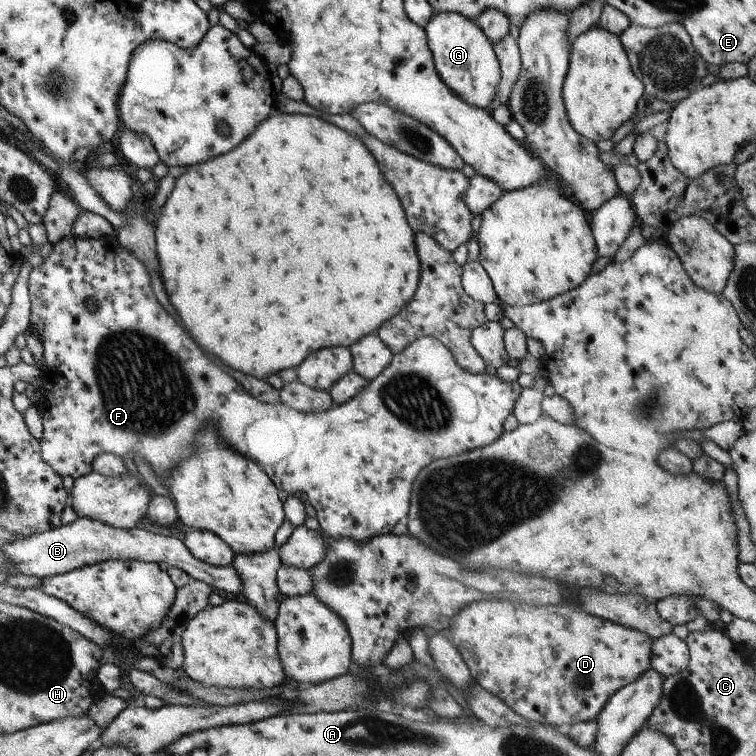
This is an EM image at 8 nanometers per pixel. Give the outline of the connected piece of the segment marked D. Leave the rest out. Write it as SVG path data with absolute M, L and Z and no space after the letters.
M493 598L485 601L471 601L470 604L467 604L454 614L450 621L449 628L447 628L445 633L452 645L459 652L461 658L463 658L463 662L465 662L465 666L467 666L474 683L481 686L481 689L485 690L485 692L489 692L489 694L493 694L495 698L499 698L512 712L525 718L526 721L535 724L545 724L551 727L561 726L561 724L568 724L571 726L579 722L596 720L605 702L607 702L617 690L620 690L623 686L631 682L635 682L641 674L650 670L650 649L652 640L647 634L610 622L609 620L604 620L603 618L598 618L597 616L592 616L570 605L533 606L533 604L511 603L508 600L500 601L499 599Z

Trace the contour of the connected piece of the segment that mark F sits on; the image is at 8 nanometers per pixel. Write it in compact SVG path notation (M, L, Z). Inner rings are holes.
M112 234L102 238L89 239L77 238L69 235L56 244L52 245L51 253L48 257L42 258L42 264L31 270L28 282L28 298L30 301L29 329L37 334L39 342L43 348L43 367L41 368L41 378L43 379L40 388L41 398L36 402L35 408L39 412L42 434L39 438L39 449L41 460L53 468L53 472L59 474L59 477L69 476L75 479L84 474L92 472L91 462L93 458L100 453L113 454L121 458L129 458L133 461L133 453L139 454L146 462L155 476L159 478L169 478L171 472L175 472L177 462L189 458L193 454L193 432L201 428L203 422L215 422L217 428L217 440L229 446L229 450L235 450L241 454L241 458L247 458L255 462L259 469L273 482L276 490L282 490L289 495L302 497L311 508L315 510L315 518L319 523L320 531L333 538L351 538L353 542L369 542L369 538L375 538L383 534L389 534L393 531L395 524L408 517L410 506L410 492L413 480L419 475L419 472L428 466L433 460L445 459L470 452L472 449L479 449L488 446L502 434L504 420L509 414L512 414L514 403L517 402L517 396L521 394L521 388L516 381L504 382L499 376L485 374L468 374L465 370L455 364L449 350L443 346L439 340L431 336L423 336L418 340L413 340L401 352L393 355L389 365L381 370L377 377L369 381L363 390L359 390L347 402L341 405L334 405L332 409L324 412L297 412L281 402L265 404L247 394L243 386L227 376L223 370L219 370L207 356L199 352L199 348L193 344L193 340L173 322L173 318L157 302L149 284L147 270L141 265L141 262L135 256L123 249ZM177 394L179 394L179 406L181 406L181 418L177 422Z

